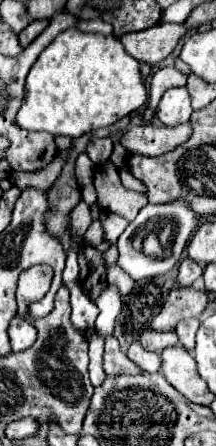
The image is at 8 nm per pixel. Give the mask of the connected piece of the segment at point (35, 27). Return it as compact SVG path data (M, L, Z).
M44 19L44 21L32 21L32 23L18 35L20 45L26 47L28 43L32 43L32 41L34 41L34 39L48 27L48 23L50 23L50 21L46 21L46 19Z

